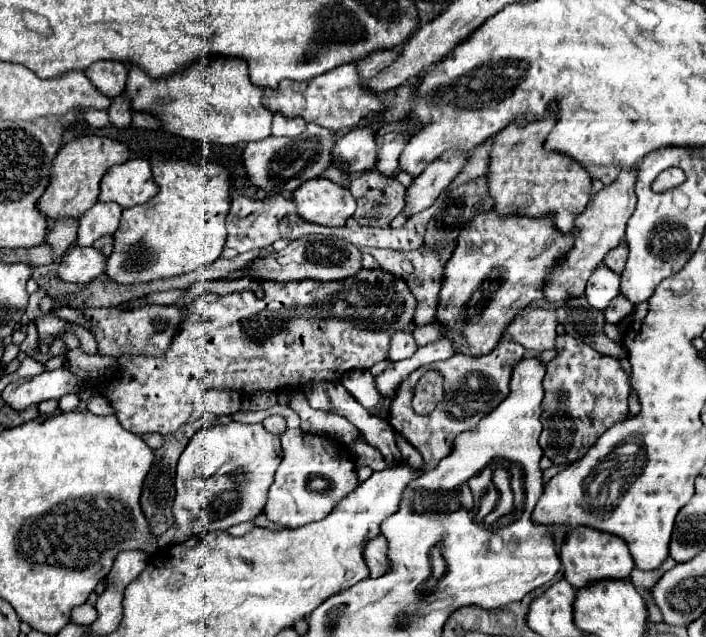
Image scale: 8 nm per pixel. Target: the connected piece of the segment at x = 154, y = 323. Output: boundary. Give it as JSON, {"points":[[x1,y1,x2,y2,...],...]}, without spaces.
{"points":[[149,304,135,310,121,310,121,308,85,308,83,310,91,334,97,340,97,352,101,356,115,356,121,358,125,354,129,356,163,356,165,350,169,350,173,336,177,334,177,328,181,324,181,314,185,314,185,308,181,306,161,306,161,304]]}

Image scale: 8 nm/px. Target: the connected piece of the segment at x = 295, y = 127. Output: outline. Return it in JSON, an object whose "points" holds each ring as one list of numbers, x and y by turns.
{"points":[[275,114,273,116,273,124,271,124,271,134,273,136,299,136,305,128,305,120,301,118,289,118,289,116,281,116]]}

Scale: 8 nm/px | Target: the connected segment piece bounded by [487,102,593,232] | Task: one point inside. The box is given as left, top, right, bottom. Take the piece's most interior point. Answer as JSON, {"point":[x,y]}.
{"point":[524,177]}

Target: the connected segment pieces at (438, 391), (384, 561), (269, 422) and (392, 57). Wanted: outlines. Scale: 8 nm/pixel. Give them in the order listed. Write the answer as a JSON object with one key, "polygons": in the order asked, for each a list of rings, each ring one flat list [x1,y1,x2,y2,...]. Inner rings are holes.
{"polygons":[[[425,374,419,378,413,396,413,410,417,414,431,414,435,406,445,396,443,392,443,376,441,374]],[[377,536,377,540,371,540,365,548,365,560,371,568,371,574,385,574,389,570,389,558,387,558,387,540,383,536]],[[269,416,263,420,263,426,267,432,273,432,273,434,281,434,285,430,285,420,281,416]],[[391,48,391,50,377,50,373,54,369,54,367,58,357,62,357,68,363,76,363,80,373,78,375,74,379,74,383,68,387,68,389,64,393,64,399,58,399,48]]]}

